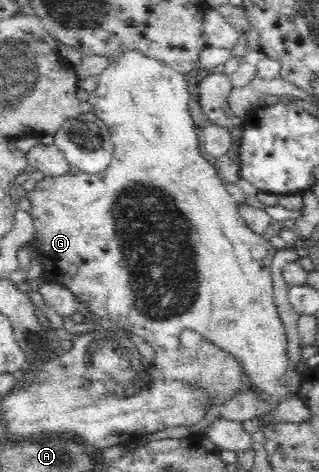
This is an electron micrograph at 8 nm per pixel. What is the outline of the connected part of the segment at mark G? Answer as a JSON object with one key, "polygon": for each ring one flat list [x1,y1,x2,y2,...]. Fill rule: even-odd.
{"polygon":[[138,48,128,49,127,52,121,52,119,56,115,56,110,59,110,63,107,65,107,68,103,69,103,72,99,74,99,84,93,92,86,94,84,98,87,100,88,104,92,107,92,112,109,128,111,137,114,142,114,156,111,160,111,163,108,165,107,169,104,169,103,172,95,174,87,174,85,172,79,171,78,174,64,174,61,176,47,176,45,175,39,182,36,183,35,188,31,192,22,192,28,193,29,200,31,200,31,210,30,215,32,217,33,225,35,226,35,238,32,241,26,242,25,245,29,247,31,258,35,258,39,264,41,264,42,272,41,277,43,277,49,283,59,283,63,287,69,289,75,298,81,302,81,311,85,318,86,322,92,322,97,320,97,318,107,318,111,322,115,322,117,326,124,328,128,332,133,332,137,336,141,336,149,346,152,346,154,350,159,351,177,351,180,346,180,336,182,335,183,330,193,329,195,332,198,332,201,336,206,337,207,340,210,340,213,344,218,345,219,348,230,352,235,355,235,358,240,361,242,366,242,373,246,378,248,384,260,390,261,392,266,392,270,394,276,400,287,400,289,398,295,398,296,393,299,390,300,385,300,376,303,373,298,374,296,372,296,364,292,363,287,354,287,339,285,334,285,327,281,322,279,313,277,313,277,307,275,305,274,296,273,296,273,278,271,277,271,262,273,262,273,256,275,256,276,248,271,245,270,241,265,240,263,236,256,234,251,231,251,228,248,228,248,225,245,223,245,220,242,218,239,212,239,205,230,198,229,192,225,189,225,183,221,180,221,177,217,174,216,168,211,165,208,160,205,160,204,156,200,154,200,142,195,133,195,126,193,118,189,112,189,90,185,78,180,72,177,72,174,68,171,68,170,65,167,65,161,60,157,60,153,56,147,56,146,53,141,52]]}

